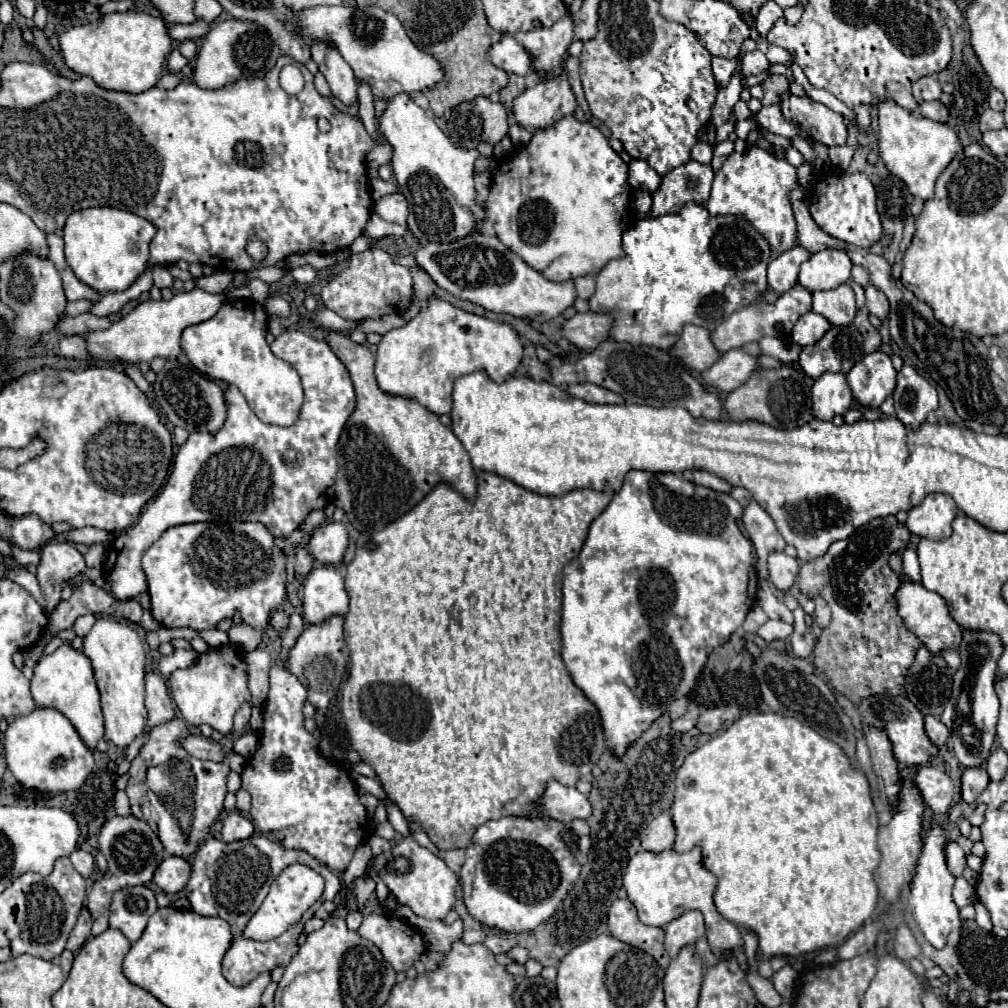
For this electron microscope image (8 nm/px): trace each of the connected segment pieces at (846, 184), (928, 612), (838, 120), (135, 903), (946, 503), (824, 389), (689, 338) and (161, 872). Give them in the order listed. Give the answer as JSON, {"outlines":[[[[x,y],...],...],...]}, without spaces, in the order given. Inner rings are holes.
{"outlines":[[[[832,170],[820,174],[820,178],[814,184],[814,194],[810,198],[810,214],[814,222],[830,236],[840,238],[848,244],[870,248],[874,242],[882,236],[882,222],[876,208],[876,190],[868,176],[862,172],[842,172]]],[[[902,580],[902,586],[896,594],[896,602],[898,602],[898,614],[902,616],[906,628],[912,630],[932,654],[942,656],[944,650],[958,650],[960,648],[962,630],[956,624],[956,620],[950,616],[946,602],[936,592],[926,590],[922,584],[912,584],[908,580]]],[[[792,92],[780,94],[780,112],[796,126],[800,138],[810,144],[822,142],[826,146],[842,146],[846,142],[844,116],[830,110],[822,102],[808,96],[796,96]]],[[[134,886],[120,890],[110,906],[110,928],[120,930],[130,942],[136,942],[156,910],[156,896],[150,888]]],[[[928,494],[922,504],[908,512],[906,526],[912,534],[922,538],[948,538],[952,534],[952,520],[958,506],[948,494]]],[[[824,372],[812,386],[812,414],[820,420],[846,414],[852,402],[852,390],[848,388],[846,376],[840,376],[840,372]]],[[[688,324],[684,326],[684,332],[680,340],[676,342],[676,356],[692,370],[704,372],[708,370],[716,360],[720,360],[720,352],[712,344],[710,330]]],[[[166,856],[164,862],[158,866],[156,874],[154,874],[154,882],[164,890],[164,892],[180,892],[188,878],[190,878],[190,864],[186,858],[180,856]]]]}

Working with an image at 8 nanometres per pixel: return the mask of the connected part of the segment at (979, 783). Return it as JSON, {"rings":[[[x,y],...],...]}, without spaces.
{"rings":[[[966,768],[961,777],[961,797],[964,802],[974,802],[978,794],[989,784],[989,776],[984,768]]]}

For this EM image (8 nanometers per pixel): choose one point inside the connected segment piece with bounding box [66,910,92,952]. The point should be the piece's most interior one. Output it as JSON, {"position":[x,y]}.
{"position":[81,933]}

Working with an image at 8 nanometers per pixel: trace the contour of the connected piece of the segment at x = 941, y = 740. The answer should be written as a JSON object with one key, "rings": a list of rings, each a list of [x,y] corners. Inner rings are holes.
{"rings":[[[926,716],[924,722],[926,722],[926,734],[928,734],[928,738],[936,746],[946,746],[946,742],[950,738],[950,732],[948,732],[946,724],[940,718],[934,718],[934,716]]]}

